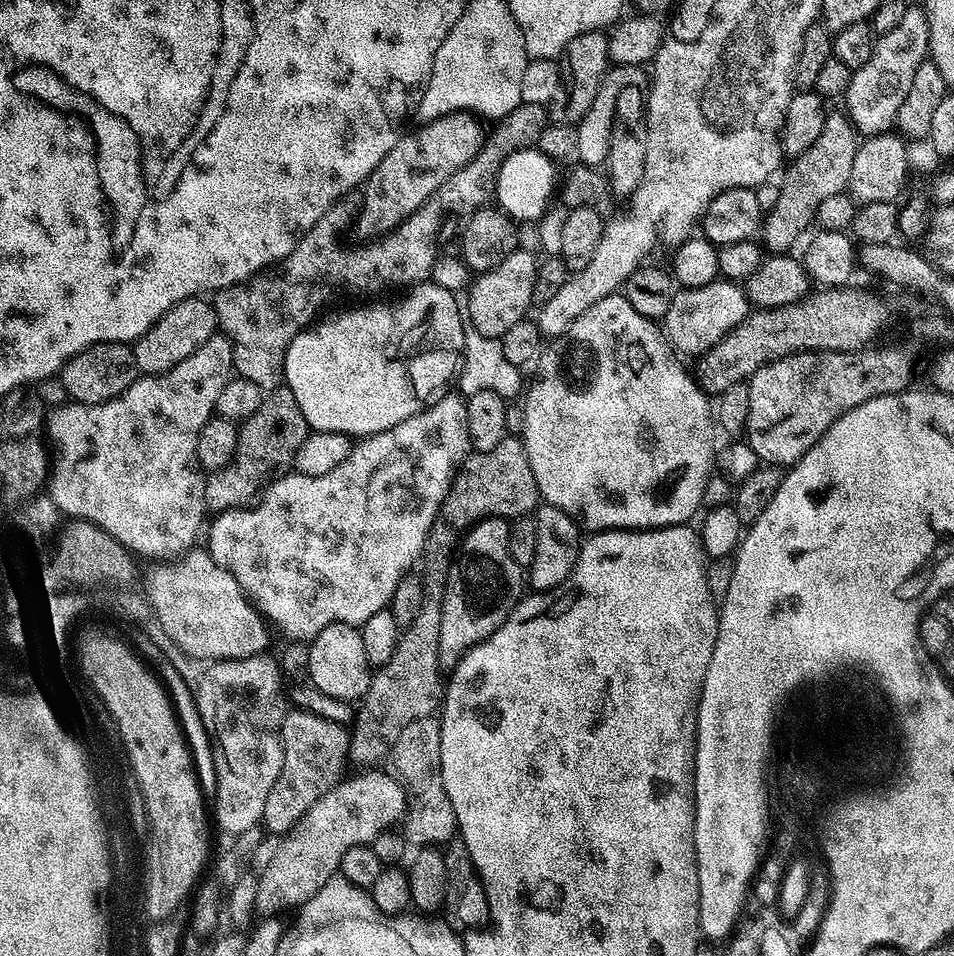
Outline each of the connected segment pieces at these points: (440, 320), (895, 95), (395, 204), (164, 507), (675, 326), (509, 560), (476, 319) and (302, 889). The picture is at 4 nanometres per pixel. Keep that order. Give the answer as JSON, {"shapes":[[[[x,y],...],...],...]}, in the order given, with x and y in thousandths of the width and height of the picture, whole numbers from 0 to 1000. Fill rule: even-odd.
{"shapes":[[[[452,295],[435,298],[422,306],[420,314],[411,314],[408,318],[390,318],[394,316],[382,316],[378,322],[369,322],[366,326],[356,326],[345,335],[336,334],[326,341],[319,343],[304,358],[300,366],[300,379],[298,380],[297,401],[308,412],[308,421],[312,421],[312,429],[321,437],[324,449],[329,452],[357,452],[366,458],[381,458],[391,456],[400,450],[409,450],[409,446],[417,446],[417,441],[426,441],[434,433],[447,429],[455,421],[459,421],[468,412],[470,401],[475,401],[480,386],[484,380],[486,370],[486,344],[488,342],[487,332],[484,329],[484,318],[480,315],[479,306],[472,303],[463,303],[463,299]]],[[[953,7],[952,13],[929,36],[919,38],[916,56],[912,56],[908,69],[896,72],[891,90],[883,101],[887,120],[903,143],[921,142],[932,137],[939,129],[941,111],[954,95],[958,73],[971,66],[973,52],[973,15],[963,7]],[[889,112],[889,113],[888,113]]],[[[473,117],[458,126],[441,129],[440,135],[429,142],[428,139],[420,141],[413,157],[409,157],[409,161],[396,169],[379,194],[382,219],[377,227],[371,230],[371,238],[382,246],[378,248],[390,249],[395,244],[406,245],[416,238],[457,202],[469,184],[496,167],[507,151],[509,141],[509,134],[502,129],[506,130],[496,118]]],[[[227,349],[221,351],[216,358],[212,358],[212,362],[208,362],[208,366],[203,366],[203,370],[199,370],[199,374],[191,374],[191,379],[187,379],[187,383],[182,383],[176,389],[171,389],[165,393],[152,393],[150,391],[144,393],[139,402],[132,408],[128,408],[128,412],[124,412],[124,416],[115,416],[106,423],[72,421],[56,426],[48,435],[48,452],[50,448],[48,460],[52,465],[52,497],[48,503],[48,515],[59,527],[60,537],[67,539],[68,536],[68,541],[93,544],[94,547],[107,551],[128,572],[134,574],[135,577],[144,583],[147,581],[168,582],[164,584],[184,584],[198,576],[204,570],[201,568],[204,567],[205,560],[209,556],[211,560],[212,553],[216,548],[216,543],[214,544],[214,540],[216,541],[216,532],[214,530],[216,495],[210,488],[208,475],[205,474],[208,471],[208,450],[212,450],[212,446],[216,446],[216,441],[222,438],[226,430],[229,412],[233,412],[233,408],[238,404],[239,399],[244,396],[244,393],[243,359],[239,357],[238,351]]],[[[752,291],[740,299],[713,301],[706,308],[706,316],[702,316],[702,324],[698,324],[694,346],[710,369],[733,374],[756,354],[763,351],[774,337],[784,332],[785,325],[786,319],[779,300],[766,293]]],[[[516,540],[512,544],[502,544],[496,548],[484,564],[475,581],[474,593],[470,596],[470,612],[465,622],[463,634],[463,659],[459,667],[459,688],[462,700],[473,701],[478,694],[494,680],[499,674],[512,668],[512,664],[518,658],[524,657],[532,650],[532,644],[540,638],[551,619],[551,598],[539,584],[532,574],[531,543]]],[[[542,262],[535,266],[535,270],[522,274],[522,278],[518,278],[514,283],[502,286],[488,305],[490,338],[499,343],[501,349],[524,354],[530,349],[535,341],[550,334],[555,329],[553,322],[559,321],[557,308],[563,277],[563,270],[553,264]]],[[[377,805],[374,812],[366,811],[357,816],[345,828],[338,831],[338,835],[333,835],[333,839],[329,839],[329,843],[325,843],[325,847],[321,847],[317,857],[295,878],[298,880],[286,889],[277,913],[274,911],[270,916],[268,954],[274,959],[292,959],[292,954],[301,950],[313,952],[325,939],[329,939],[329,935],[333,935],[333,931],[338,931],[338,927],[342,927],[342,923],[346,923],[348,916],[355,913],[358,897],[367,885],[389,883],[396,872],[408,869],[414,863],[411,861],[422,855],[426,842],[421,822],[411,813],[410,806],[394,806],[398,805]]]]}

